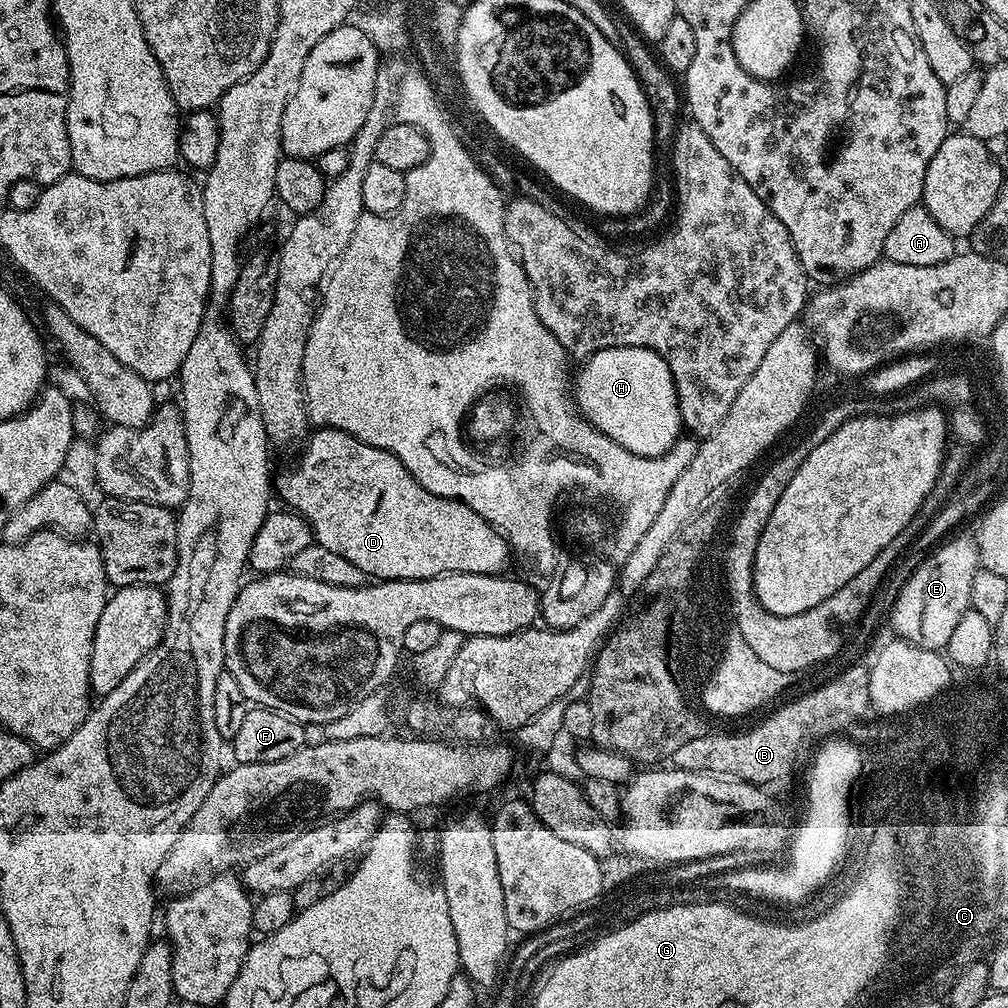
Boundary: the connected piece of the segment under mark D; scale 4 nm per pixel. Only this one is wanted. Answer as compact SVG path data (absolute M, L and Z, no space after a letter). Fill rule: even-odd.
M317 427L307 437L303 448L296 469L280 480L280 496L288 503L285 505L289 509L306 517L315 543L354 562L365 577L377 581L429 580L447 572L494 576L507 569L504 567L508 564L510 549L503 534L496 531L486 518L470 510L470 506L430 494L430 490L423 488L394 454L378 450L337 428Z

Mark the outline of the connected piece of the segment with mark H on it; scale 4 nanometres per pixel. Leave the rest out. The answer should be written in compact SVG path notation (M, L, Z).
M610 346L599 348L581 364L580 373L574 376L574 403L592 427L639 456L664 456L676 445L682 435L676 383L660 353L642 346Z

